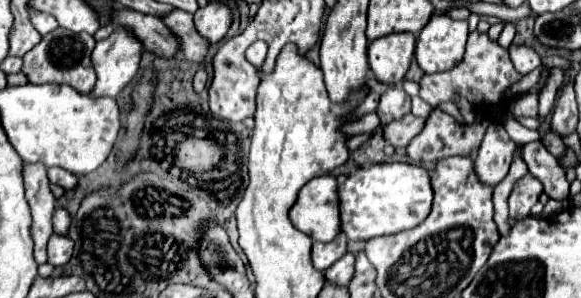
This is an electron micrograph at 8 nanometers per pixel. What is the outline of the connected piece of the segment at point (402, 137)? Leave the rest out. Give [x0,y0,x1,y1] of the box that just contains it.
[383,113,425,147]

